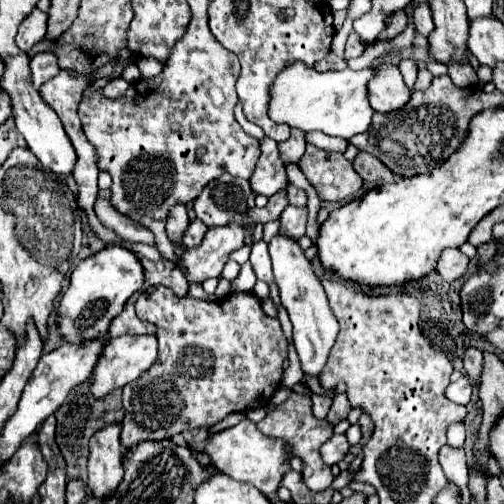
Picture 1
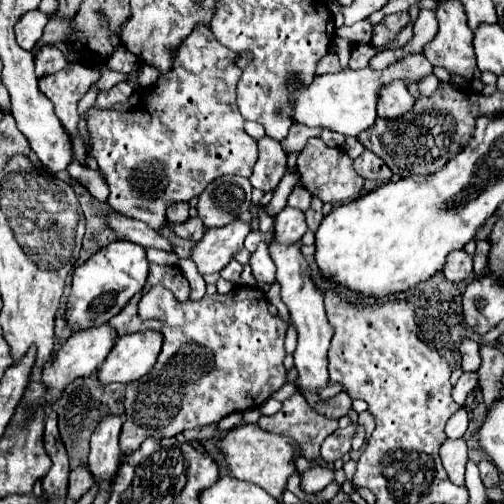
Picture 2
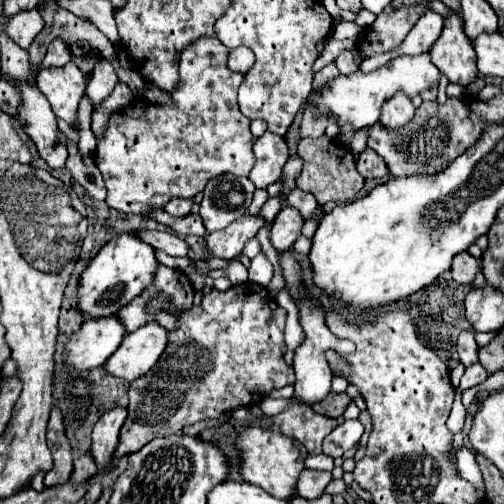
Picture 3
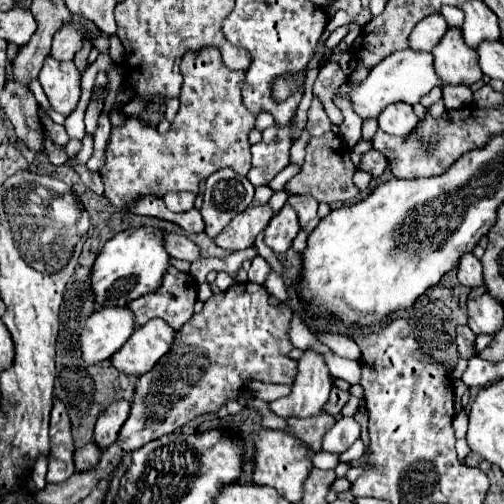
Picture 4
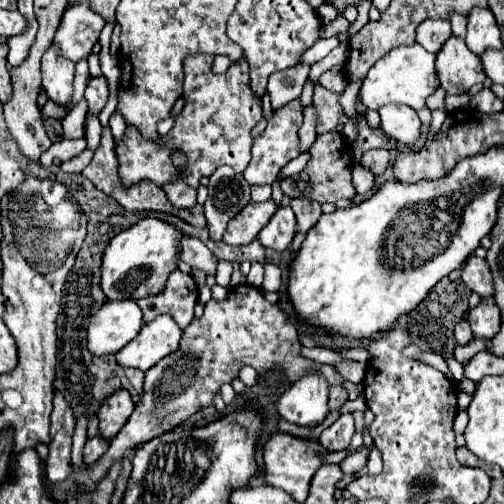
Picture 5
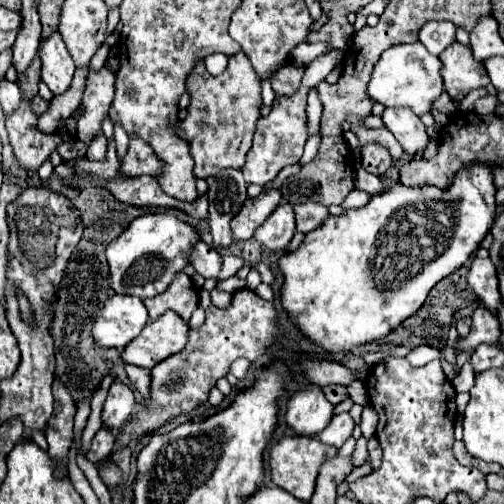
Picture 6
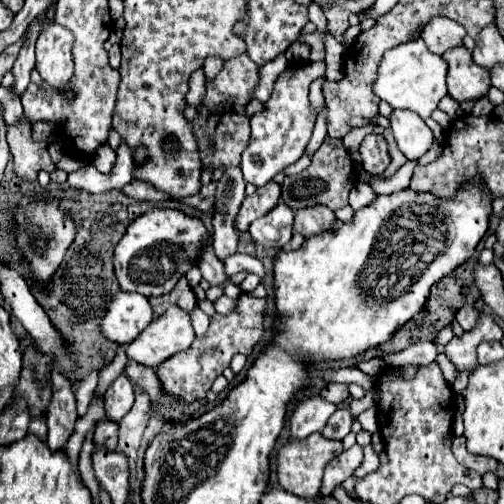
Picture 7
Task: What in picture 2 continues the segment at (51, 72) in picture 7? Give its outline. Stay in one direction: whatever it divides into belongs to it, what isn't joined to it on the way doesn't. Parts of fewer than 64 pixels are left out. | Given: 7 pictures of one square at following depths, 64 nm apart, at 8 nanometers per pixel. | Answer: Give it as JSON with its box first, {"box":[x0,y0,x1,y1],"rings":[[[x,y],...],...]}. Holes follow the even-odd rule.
{"box":[40,64,102,166],"rings":[[[68,64],[54,76],[40,78],[40,92],[54,104],[56,116],[64,124],[66,132],[72,136],[74,156],[82,166],[88,166],[88,148],[82,134],[78,132],[80,114],[76,110],[78,100],[88,92],[88,88],[100,78],[102,70],[88,68],[82,64]]]}

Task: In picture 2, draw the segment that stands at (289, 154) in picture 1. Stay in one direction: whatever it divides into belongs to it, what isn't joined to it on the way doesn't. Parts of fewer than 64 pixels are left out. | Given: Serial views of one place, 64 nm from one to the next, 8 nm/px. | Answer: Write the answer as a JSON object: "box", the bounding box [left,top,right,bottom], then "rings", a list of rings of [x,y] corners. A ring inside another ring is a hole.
{"box":[280,124,322,154],"rings":[[[292,124],[288,136],[280,144],[282,144],[286,154],[290,154],[290,152],[298,154],[304,148],[306,140],[312,138],[312,136],[320,136],[320,132],[322,132],[320,128],[308,128],[308,126],[302,126],[302,124]]]}

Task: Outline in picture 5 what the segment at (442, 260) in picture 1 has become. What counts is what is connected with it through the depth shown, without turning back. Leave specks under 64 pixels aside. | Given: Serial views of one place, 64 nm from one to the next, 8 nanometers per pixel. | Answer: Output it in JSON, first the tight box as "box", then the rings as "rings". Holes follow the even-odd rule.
{"box":[462,256,492,298],"rings":[[[468,256],[468,262],[464,264],[464,270],[462,270],[462,282],[472,290],[472,292],[478,292],[482,298],[488,298],[492,296],[492,274],[490,274],[490,268],[486,264],[484,258],[478,258],[478,256]]]}

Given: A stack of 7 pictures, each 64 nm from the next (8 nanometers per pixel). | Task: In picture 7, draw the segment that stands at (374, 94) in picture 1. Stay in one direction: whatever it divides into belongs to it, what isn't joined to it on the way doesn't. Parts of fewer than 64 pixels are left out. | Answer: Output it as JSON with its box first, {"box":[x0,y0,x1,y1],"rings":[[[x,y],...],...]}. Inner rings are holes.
{"box":[388,110,432,160],"rings":[[[392,110],[388,120],[398,142],[398,148],[404,152],[408,160],[418,160],[432,146],[432,130],[416,112]]]}

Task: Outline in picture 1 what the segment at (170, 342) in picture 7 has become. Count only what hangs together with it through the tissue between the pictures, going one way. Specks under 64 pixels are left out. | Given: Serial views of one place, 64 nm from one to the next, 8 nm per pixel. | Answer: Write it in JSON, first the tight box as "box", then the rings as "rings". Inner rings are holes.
{"box":[90,336,158,398],"rings":[[[120,336],[120,338],[106,338],[104,352],[100,354],[100,360],[96,362],[96,368],[92,372],[90,380],[90,392],[96,398],[104,398],[116,388],[124,388],[132,380],[136,380],[140,374],[144,374],[158,356],[158,344],[154,336]]]}

